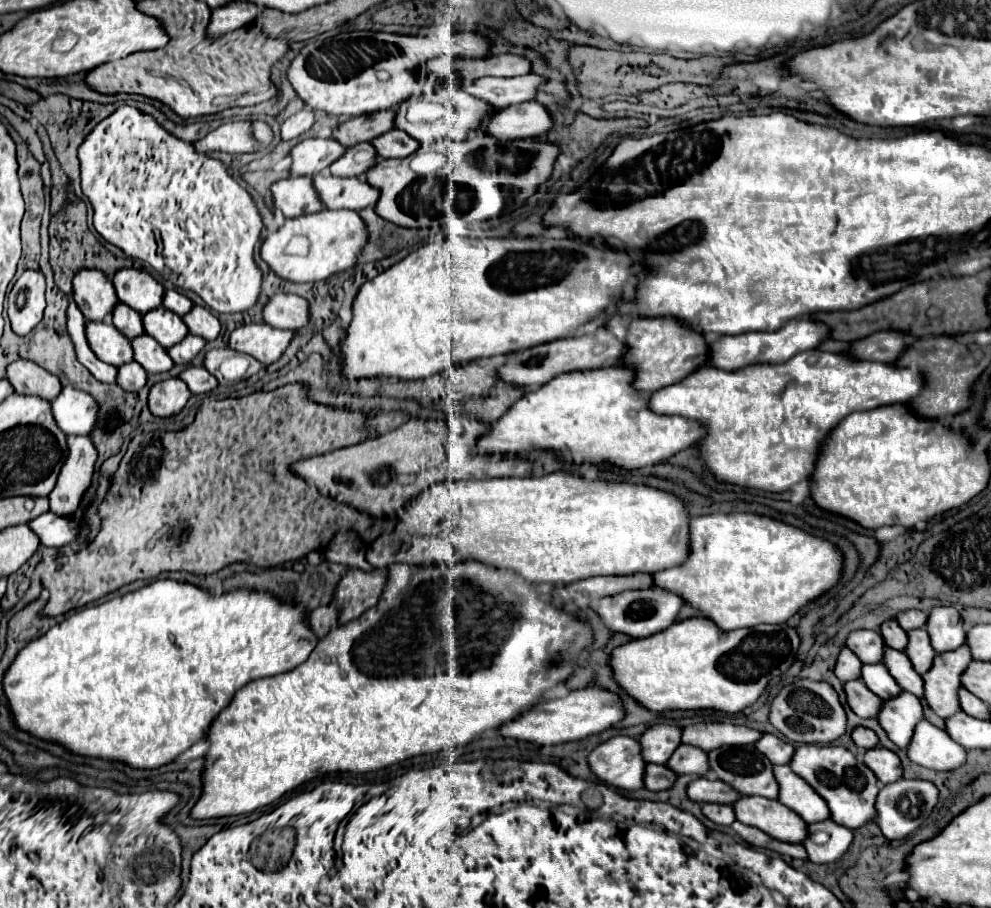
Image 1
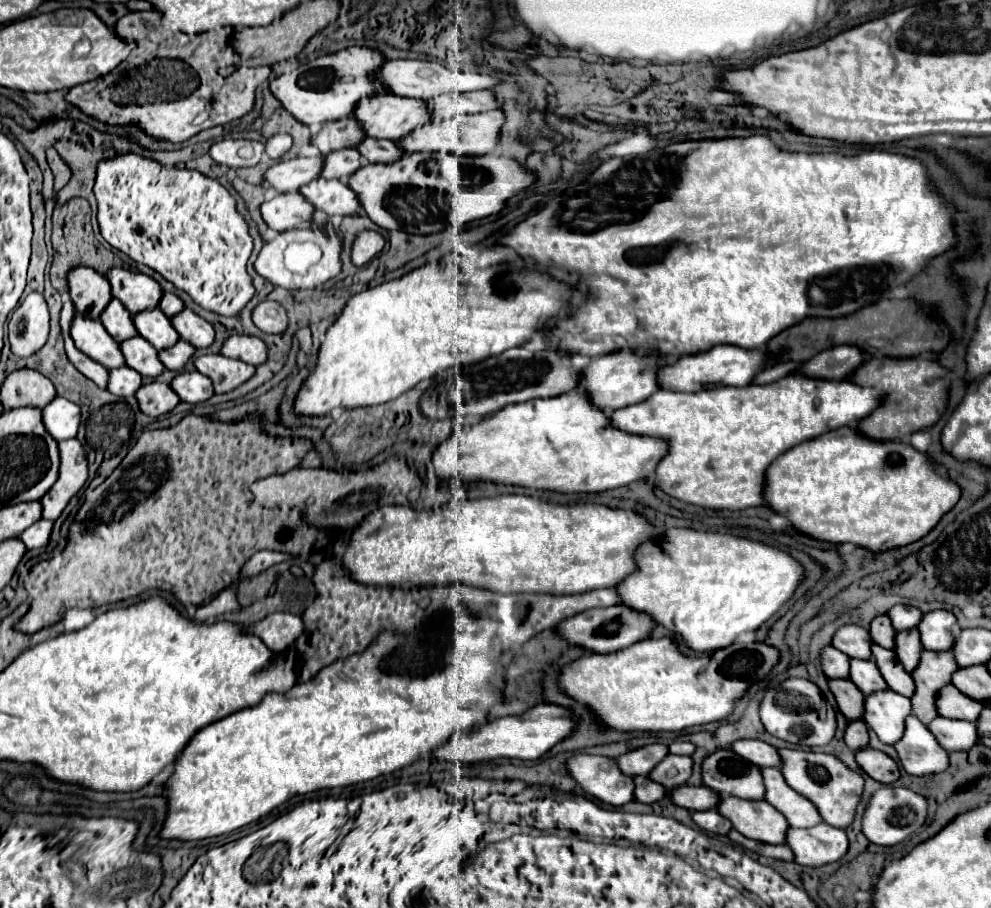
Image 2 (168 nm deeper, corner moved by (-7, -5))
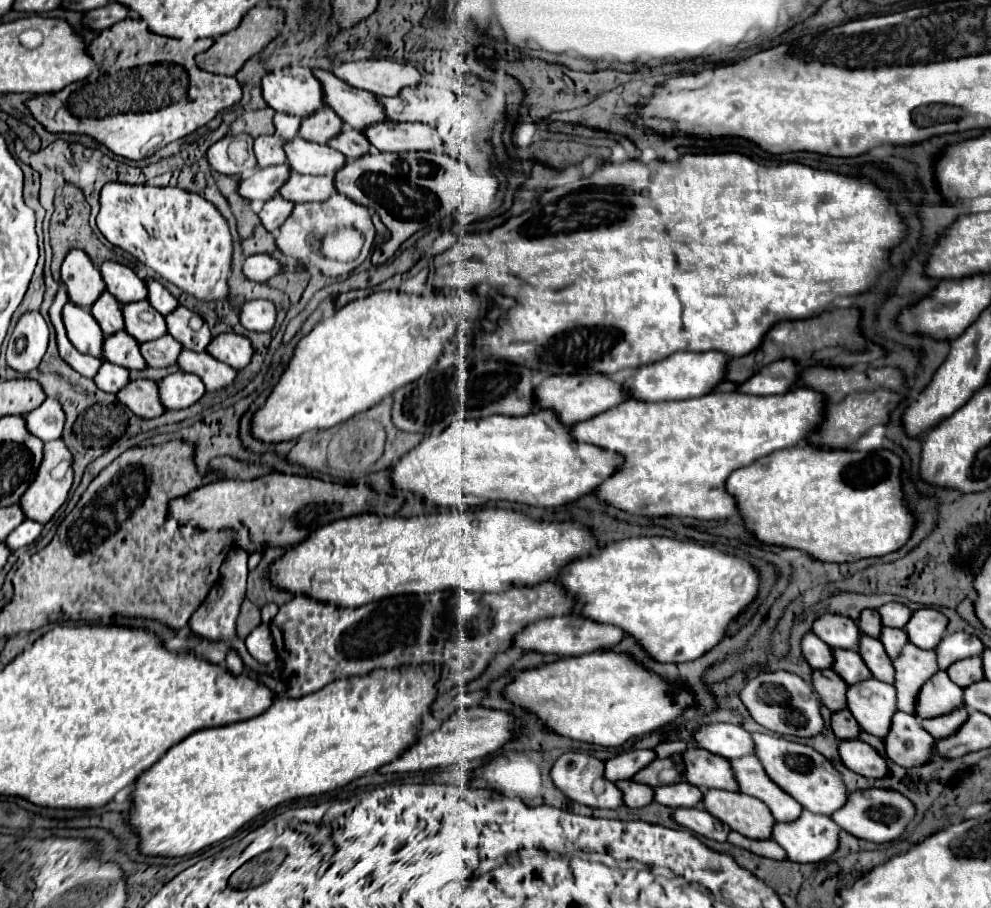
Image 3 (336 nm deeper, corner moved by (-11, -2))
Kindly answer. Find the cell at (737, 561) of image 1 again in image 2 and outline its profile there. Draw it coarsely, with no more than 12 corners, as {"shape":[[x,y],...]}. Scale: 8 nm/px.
{"shape":[[666,529],[614,587],[698,653],[756,631],[804,575],[734,535]]}

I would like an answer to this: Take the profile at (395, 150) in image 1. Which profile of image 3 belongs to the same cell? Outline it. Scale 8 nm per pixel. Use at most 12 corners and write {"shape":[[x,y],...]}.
{"shape":[[344,128],[330,144],[348,160],[368,154],[372,146],[362,132]]}

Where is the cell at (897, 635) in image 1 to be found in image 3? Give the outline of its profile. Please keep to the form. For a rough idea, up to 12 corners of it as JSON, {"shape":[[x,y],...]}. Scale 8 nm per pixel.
{"shape":[[864,610],[858,626],[864,634],[880,638],[882,620],[876,610]]}

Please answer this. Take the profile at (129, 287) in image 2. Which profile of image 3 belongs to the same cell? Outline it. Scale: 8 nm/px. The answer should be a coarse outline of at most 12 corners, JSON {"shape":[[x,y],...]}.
{"shape":[[104,262],[106,290],[120,302],[146,300],[146,282],[130,268]]}

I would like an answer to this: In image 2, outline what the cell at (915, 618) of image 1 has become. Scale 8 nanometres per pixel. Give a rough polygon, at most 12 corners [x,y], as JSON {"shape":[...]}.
{"shape":[[894,605],[886,615],[896,631],[914,629],[922,611]]}

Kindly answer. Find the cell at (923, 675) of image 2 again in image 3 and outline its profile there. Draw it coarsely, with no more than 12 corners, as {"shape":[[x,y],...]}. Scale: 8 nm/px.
{"shape":[[906,644],[892,664],[898,710],[916,714],[922,684],[940,670],[936,650]]}

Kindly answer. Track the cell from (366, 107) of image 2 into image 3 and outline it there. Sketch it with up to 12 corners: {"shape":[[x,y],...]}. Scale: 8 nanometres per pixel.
{"shape":[[314,70],[324,102],[354,130],[386,120],[380,96]]}

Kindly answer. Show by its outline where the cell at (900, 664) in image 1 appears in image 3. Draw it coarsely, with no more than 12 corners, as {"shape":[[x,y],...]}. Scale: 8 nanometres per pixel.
{"shape":[[862,636],[860,656],[876,680],[892,684],[896,670],[880,640]]}

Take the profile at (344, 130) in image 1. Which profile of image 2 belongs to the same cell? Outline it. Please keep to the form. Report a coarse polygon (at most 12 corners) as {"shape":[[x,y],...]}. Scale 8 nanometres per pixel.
{"shape":[[344,117],[326,123],[312,135],[312,145],[352,147],[364,139],[356,119]]}

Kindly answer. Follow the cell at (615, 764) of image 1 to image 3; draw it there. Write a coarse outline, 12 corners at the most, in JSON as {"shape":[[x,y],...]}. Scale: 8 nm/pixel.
{"shape":[[566,752],[552,766],[554,784],[592,808],[622,804],[604,762]]}

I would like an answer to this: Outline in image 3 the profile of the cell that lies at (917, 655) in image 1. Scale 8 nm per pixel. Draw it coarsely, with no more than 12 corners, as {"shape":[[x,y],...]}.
{"shape":[[882,628],[880,640],[890,658],[908,644],[908,634]]}

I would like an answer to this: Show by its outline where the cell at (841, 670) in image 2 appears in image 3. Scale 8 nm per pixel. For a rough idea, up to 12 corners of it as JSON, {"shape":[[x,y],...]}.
{"shape":[[808,632],[802,652],[814,670],[832,668],[832,648]]}

